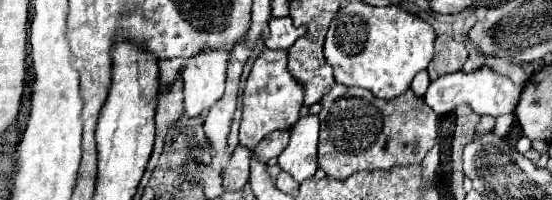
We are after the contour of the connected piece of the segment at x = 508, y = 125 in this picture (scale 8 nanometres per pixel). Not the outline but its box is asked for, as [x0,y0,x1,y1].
[493,113,515,137]

